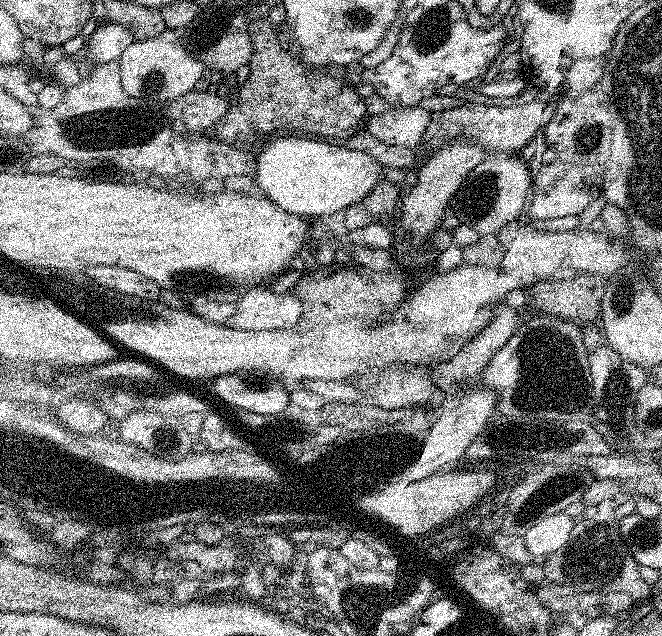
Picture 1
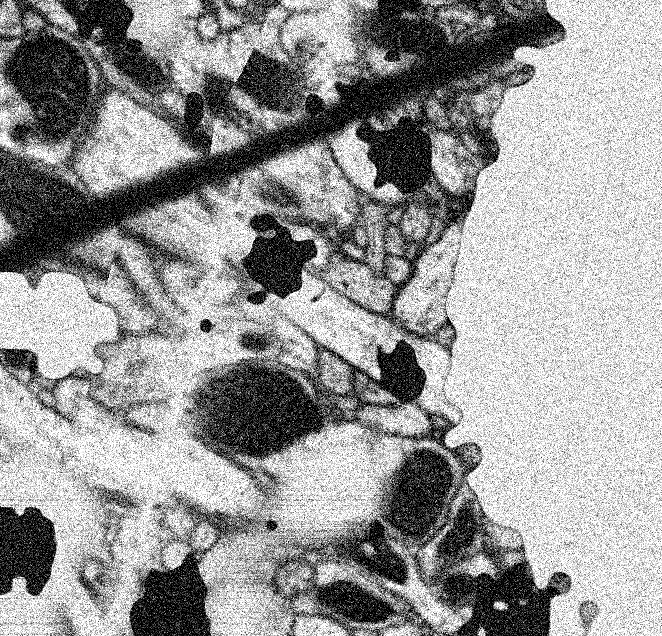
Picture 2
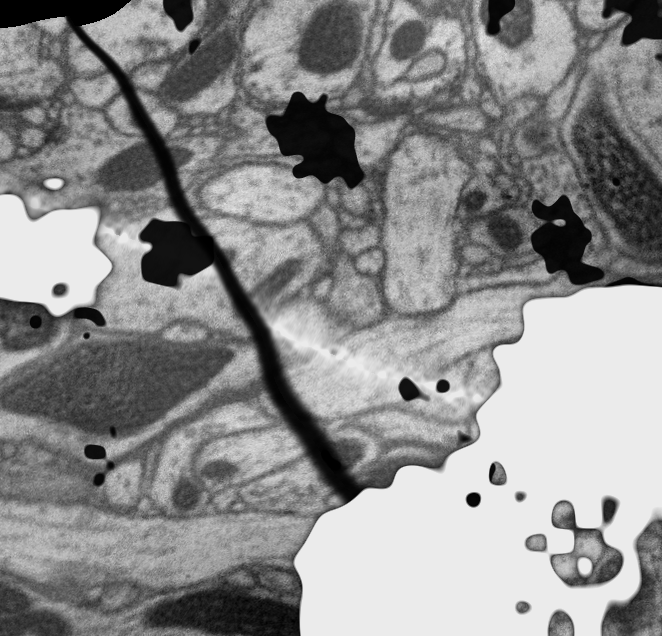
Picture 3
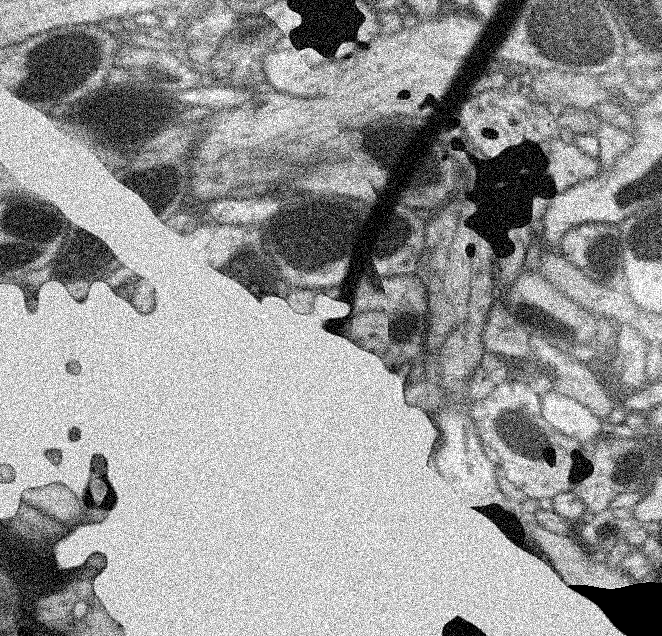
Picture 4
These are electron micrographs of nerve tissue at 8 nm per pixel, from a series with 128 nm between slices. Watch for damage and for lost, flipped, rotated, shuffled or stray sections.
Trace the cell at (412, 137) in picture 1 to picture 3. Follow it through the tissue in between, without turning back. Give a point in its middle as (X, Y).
(365, 144)

